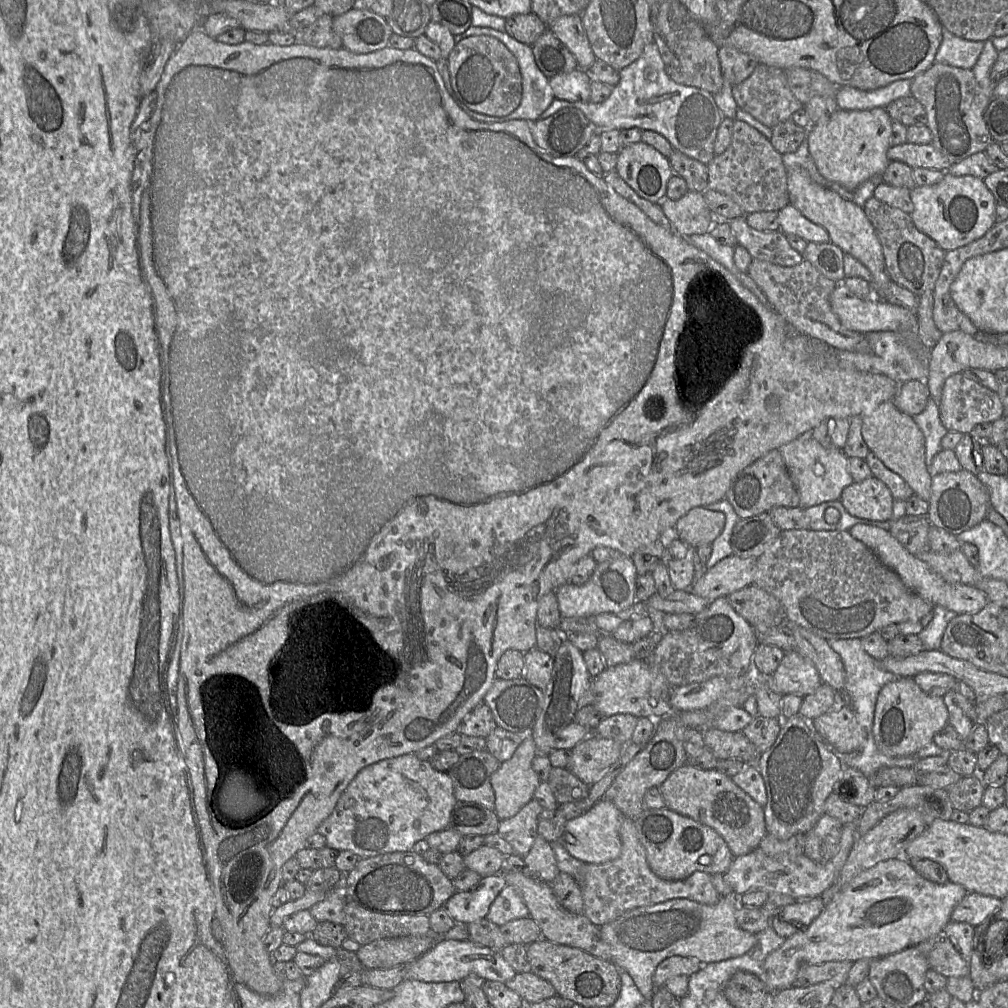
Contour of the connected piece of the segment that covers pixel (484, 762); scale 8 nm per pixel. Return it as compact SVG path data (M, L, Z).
M487 749L460 755L458 761L447 771L453 783L453 792L459 802L474 802L494 810L495 794L491 775L500 767L498 761Z

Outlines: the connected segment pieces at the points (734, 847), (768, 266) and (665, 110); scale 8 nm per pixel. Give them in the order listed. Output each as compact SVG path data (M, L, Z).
M685 763L667 777L659 786L659 790L665 801L666 808L714 829L724 839L734 857L755 850L763 837L767 835L763 807L740 789L731 777L716 769L700 769Z
M752 259L748 274L766 296L768 306L795 332L820 340L838 350L871 351L865 334L845 328L831 308L830 295L838 284L821 274L809 261L803 260L798 265L785 267Z
M655 41L647 44L641 56L627 67L619 70L619 83L613 87L610 96L603 102L570 102L554 98L549 107L540 115L539 119L544 119L554 114L558 110L566 107L574 107L581 110L584 115L597 127L598 131L622 130L637 127L641 130L652 130L664 136L674 149L685 155L709 164L715 157L714 143L717 136L718 127L724 118L720 112L713 94L708 91L678 84L674 82L664 68L664 63Z

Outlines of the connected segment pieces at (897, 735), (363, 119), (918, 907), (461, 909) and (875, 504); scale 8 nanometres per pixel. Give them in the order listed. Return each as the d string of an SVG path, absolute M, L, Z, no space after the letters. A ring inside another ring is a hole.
M899 677L886 684L878 695L872 733L881 753L888 757L905 757L932 742L935 734L948 722L949 714L943 697L929 696L911 677Z
M391 47L391 49L390 49L390 52L389 52L389 53L385 53L385 54L382 54L382 55L380 55L380 56L376 56L376 57L373 57L373 52L370 52L370 53L365 53L365 54L362 54L362 55L354 55L354 54L352 54L352 53L349 53L349 52L347 52L347 51L346 51L346 55L341 55L341 57L342 57L342 59L347 59L347 61L350 61L350 62L351 62L351 61L353 61L353 62L355 62L355 63L358 63L358 62L365 62L365 63L367 63L367 62L368 62L368 61L374 61L374 60L377 60L377 59L380 59L380 57L381 57L381 58L382 58L382 57L383 57L383 56L385 56L385 55L389 55L389 56L392 56L392 57L394 57L394 56L395 56L395 57L410 57L410 59L419 59L419 60L420 60L420 61L419 61L419 62L416 62L416 63L415 63L415 64L414 64L414 63L412 63L412 62L410 62L410 63L411 63L411 66L413 66L413 67L414 67L414 70L412 70L412 71L410 71L410 70L408 70L408 69L398 69L398 68L393 68L393 65L395 65L395 64L401 64L401 63L397 63L397 60L393 60L393 61L391 61L391 62L389 62L389 63L383 63L383 64L380 64L380 65L378 65L378 66L376 66L376 67L374 67L374 66L368 66L368 67L365 67L365 68L360 68L360 69L359 69L359 70L364 70L364 69L366 69L366 71L364 71L364 72L357 72L357 71L355 71L355 72L351 72L351 71L346 71L346 70L342 70L342 69L340 69L340 68L337 68L337 69L335 69L335 68L334 68L334 66L335 66L335 64L322 64L322 63L318 63L318 62L314 62L314 61L308 61L308 62L305 62L305 61L304 61L304 60L302 60L302 61L301 61L301 60L297 60L297 59L293 59L293 58L288 58L288 55L281 55L281 54L276 54L276 53L267 53L267 52L265 52L265 53L262 53L262 54L259 54L259 57L258 57L258 54L257 54L257 57L253 57L253 58L264 58L264 60L262 60L262 69L261 69L261 70L258 70L258 69L255 69L255 66L256 66L256 63L255 63L255 62L254 62L254 60L253 60L253 62L252 62L252 59L249 59L249 62L250 62L250 67L249 67L249 68L250 68L250 75L249 75L249 71L246 71L246 70L245 70L245 64L244 64L244 67L242 67L242 68L243 68L243 70L241 70L241 71L240 71L240 77L231 77L231 76L227 76L227 75L228 75L228 73L226 73L226 69L227 69L227 63L224 63L224 62L223 62L223 60L221 60L221 69L215 69L215 65L211 65L211 64L206 64L206 63L196 63L196 62L194 62L194 61L193 61L193 62L190 62L190 63L189 63L189 59L188 59L188 61L187 61L187 60L186 60L186 61L185 61L185 63L184 63L184 64L183 64L183 65L182 65L182 67L181 67L181 69L180 69L180 68L179 68L179 71L177 71L177 73L175 73L175 78L174 78L174 80L173 80L173 75L171 75L171 73L172 73L172 70L173 70L173 67L174 67L174 66L173 66L173 61L172 61L172 57L170 57L170 59L169 59L169 60L168 60L168 61L167 61L167 63L166 63L166 65L165 65L165 68L164 68L164 70L163 70L163 73L162 73L162 75L165 75L165 76L161 76L161 78L160 78L160 81L159 81L159 82L158 82L158 84L157 84L157 86L156 86L156 88L155 88L155 92L156 92L156 94L157 94L157 97L156 97L156 100L155 100L155 101L156 101L156 102L159 102L159 111L160 111L160 110L169 110L169 117L168 117L168 119L167 119L167 123L166 123L166 126L165 126L165 128L167 128L167 130L166 130L166 131L165 131L165 132L164 132L164 133L163 133L163 138L161 138L161 139L164 139L164 145L166 145L166 146L165 146L165 148L158 148L158 146L159 146L159 145L155 145L155 142L154 142L154 162L153 162L153 174L152 174L152 223L153 223L153 233L154 233L154 246L155 246L155 259L156 259L156 262L157 262L157 266L158 266L158 270L159 270L159 273L160 273L160 275L161 275L161 277L162 277L162 278L163 278L163 280L164 280L164 282L165 282L165 284L166 284L166 287L167 287L167 288L168 288L168 290L169 290L169 292L170 292L170 295L171 295L171 298L172 298L172 300L173 300L173 302L174 302L174 305L175 305L175 309L176 309L176 313L177 313L177 324L176 324L176 330L175 330L175 333L174 333L174 337L173 337L173 339L172 339L172 343L171 343L171 351L170 351L170 361L169 361L169 360L168 360L168 361L167 361L167 367L166 367L166 368L164 368L164 385L163 385L163 397L164 397L164 422L165 422L165 423L166 423L166 430L167 430L167 448L168 448L168 462L169 462L169 481L170 481L170 485L173 485L173 487L174 487L174 485L175 485L175 488L176 488L176 491L177 491L177 498L180 498L180 495L179 495L179 493L183 493L183 480L184 480L184 481L185 481L185 483L186 483L186 485L187 485L187 488L189 488L189 490L190 490L190 491L191 491L191 492L192 492L192 493L193 493L193 494L194 494L194 495L195 495L195 497L196 497L196 498L197 498L197 500L198 500L198 501L199 501L199 502L200 502L200 504L201 504L201 505L202 505L202 507L203 507L203 509L204 509L204 510L205 510L205 511L206 511L206 513L207 513L207 514L208 514L208 516L209 516L209 517L210 517L210 519L211 519L211 521L212 521L212 522L213 522L213 524L214 524L214 526L215 526L215 528L216 528L216 530L217 530L217 533L218 533L218 534L219 534L219 536L220 536L220 538L221 538L221 540L222 540L222 541L223 541L223 542L224 542L224 543L225 543L225 545L226 545L226 546L227 546L227 547L228 547L228 548L229 548L229 550L230 550L230 551L231 551L231 553L232 553L232 555L233 555L233 557L234 557L234 558L235 558L235 559L236 559L236 561L237 561L237 562L238 562L238 563L239 563L239 564L240 564L240 566L241 566L241 567L242 567L242 568L243 568L243 569L244 569L244 570L245 570L245 571L246 571L246 572L247 572L247 573L248 573L248 574L249 574L249 575L250 575L250 576L252 576L252 577L253 577L253 578L254 578L254 579L256 579L256 580L258 580L258 581L260 581L260 582L262 582L262 583L266 583L266 584L270 584L270 583L274 583L274 582L278 582L278 581L287 581L287 582L295 582L295 583L301 583L301 584L313 584L313 583L319 583L319 582L323 582L323 581L327 581L327 580L329 580L329 579L331 579L331 578L333 578L333 577L335 577L335 576L337 576L337 575L339 575L339 574L341 574L341 573L343 573L343 572L344 572L344 571L346 571L346 570L347 570L347 569L348 569L348 568L350 568L350 567L351 567L351 566L352 566L352 565L353 565L353 564L354 564L354 563L355 563L355 562L356 562L356 561L357 561L357 560L358 560L358 559L359 559L359 558L360 558L360 557L361 557L361 556L362 556L362 554L363 554L363 553L364 553L364 551L365 551L365 550L366 550L366 548L367 548L367 546L368 546L368 544L369 544L369 543L370 543L370 541L371 541L371 539L372 539L372 538L373 538L373 537L374 537L374 536L375 536L375 534L376 534L376 533L377 533L377 532L378 532L378 531L379 531L379 530L380 530L380 529L381 529L381 528L382 528L382 527L383 527L383 526L384 526L384 525L385 525L385 524L386 524L386 523L387 523L387 522L388 522L388 521L389 521L389 520L390 520L390 519L391 519L391 518L392 518L392 517L394 517L394 516L395 516L395 515L396 515L396 514L397 514L397 513L398 513L398 512L399 512L399 511L400 511L400 510L401 510L401 509L402 509L402 507L403 507L403 506L404 506L404 505L405 505L405 504L407 504L407 503L408 503L408 502L409 502L409 501L411 501L411 500L413 500L413 499L415 499L415 498L418 498L418 497L422 497L422 496L435 496L435 497L438 497L438 498L442 498L442 499L446 499L446 500L449 500L449 501L453 501L453 502L477 502L477 501L479 501L479 500L482 500L482 499L484 499L484 498L487 498L487 497L489 497L489 496L492 496L492 495L494 495L494 494L497 494L497 493L500 493L500 492L504 492L504 491L510 491L510 490L522 490L522 489L525 489L525 488L527 488L527 487L530 487L530 486L535 486L535 485L540 485L540 484L544 484L544 483L547 483L547 482L550 482L550 481L552 481L552 480L554 480L554 479L556 479L556 478L557 478L557 477L559 477L559 476L561 476L561 475L562 475L562 474L564 474L564 473L565 473L565 472L567 472L567 471L568 471L568 470L569 470L569 469L570 469L570 468L572 468L572 467L573 467L573 466L574 466L574 465L575 465L575 464L576 464L576 463L577 463L577 462L578 462L578 461L579 461L579 460L580 460L580 459L581 459L581 458L582 458L582 456L583 456L583 455L584 455L584 454L585 454L585 453L586 453L586 451L587 451L587 450L588 450L588 449L589 449L589 447L590 447L590 446L591 446L591 445L592 445L592 443L593 443L593 442L594 442L594 440L595 440L595 438L596 438L596 436L597 436L597 433L598 433L598 431L599 431L599 430L600 430L600 429L601 429L601 427L602 427L602 426L603 426L603 424L604 424L604 423L605 423L605 422L606 422L606 421L607 421L607 420L608 420L608 418L609 418L609 417L610 417L610 416L611 416L611 415L612 415L612 414L613 414L613 413L614 413L614 412L615 412L615 411L616 411L616 410L617 410L617 409L618 409L618 408L620 408L620 407L621 407L621 406L622 406L622 405L623 405L623 404L625 404L625 403L626 403L626 402L627 402L627 401L629 401L629 400L630 400L630 399L631 399L631 398L632 398L632 397L633 397L633 396L635 396L635 395L636 395L636 394L637 394L637 393L638 393L638 392L639 392L639 391L640 391L640 390L643 390L643 388L644 388L644 387L645 387L645 384L646 384L646 382L647 382L647 379L648 379L648 377L649 377L649 375L650 375L650 373L651 373L651 371L652 371L652 369L653 369L653 367L654 367L654 364L655 364L655 361L656 361L656 354L657 354L657 350L658 350L658 345L659 345L659 343L671 343L671 342L672 342L672 338L673 338L673 337L674 337L674 336L675 336L675 334L676 334L676 333L678 333L678 331L679 331L679 330L687 330L687 334L685 334L685 336L690 336L690 326L686 326L686 327L685 327L685 324L684 324L684 323L683 323L683 322L684 322L684 320L686 320L686 311L685 311L685 310L687 310L687 288L686 288L686 291L684 291L684 293L685 293L685 299L681 299L681 303L680 303L680 306L679 306L679 309L678 309L678 314L672 314L672 312L671 312L671 291L670 291L670 290L671 290L671 279L670 279L670 275L669 275L669 271L668 271L668 269L667 269L667 267L666 267L666 265L665 265L665 264L664 264L664 262L663 262L663 261L662 261L662 260L661 260L661 259L660 259L660 258L659 258L659 257L658 257L658 256L656 256L656 255L655 255L655 254L654 254L654 253L653 253L653 252L652 252L652 251L651 251L651 250L650 250L650 249L649 249L649 248L648 248L648 247L647 247L647 246L646 246L646 244L645 244L645 243L644 243L644 242L643 242L643 241L642 241L642 240L641 240L641 239L640 239L640 238L639 238L639 237L638 237L638 235L636 235L636 234L635 234L635 233L634 233L634 232L633 232L633 231L632 231L632 230L631 230L631 229L630 229L630 228L628 228L628 227L627 227L627 226L624 226L624 225L622 225L622 224L620 224L620 223L618 223L618 222L616 222L616 221L615 221L615 220L614 220L614 219L612 219L612 218L611 218L611 217L610 217L610 216L609 216L609 214L608 214L608 213L607 213L607 212L606 212L606 210L605 210L605 209L604 209L604 207L603 207L603 205L602 205L602 203L601 203L601 201L600 201L600 198L599 198L599 195L598 195L598 193L597 193L597 191L596 191L596 189L595 189L595 188L594 188L594 187L593 187L593 186L592 186L592 185L591 185L591 184L590 184L590 183L589 183L589 182L588 182L588 181L587 181L587 180L586 180L586 179L585 179L585 178L584 178L584 177L583 177L583 176L582 176L582 175L581 175L581 174L580 174L580 173L579 173L579 172L578 172L578 171L576 171L576 170L575 170L575 169L573 169L573 168L571 168L571 167L564 167L564 166L556 166L556 165L554 165L554 164L551 164L551 163L549 163L549 162L546 162L546 161L545 161L545 160L543 160L543 159L541 159L541 158L540 158L540 157L539 157L539 156L538 156L538 155L537 155L537 154L536 154L536 153L535 153L535 152L534 152L534 151L533 151L533 150L532 150L532 149L531 149L531 148L530 148L530 147L529 147L529 146L527 146L527 145L526 145L526 144L525 144L525 143L523 143L523 142L522 142L522 141L520 141L520 140L518 140L518 139L517 139L517 138L515 138L515 137L513 137L513 136L511 136L511 135L510 135L510 134L507 134L507 133L505 133L505 132L494 132L494 131L490 131L490 130L468 130L468 129L462 129L462 128L459 128L459 127L457 127L457 126L455 126L455 125L453 125L453 124L451 124L451 123L450 123L450 122L449 122L449 120L448 120L448 118L447 118L447 117L446 117L446 114L445 114L445 113L444 113L444 111L443 111L443 109L442 109L442 106L441 106L441 104L440 104L440 97L439 97L439 93L443 93L443 92L442 92L442 90L441 90L441 87L440 87L440 86L441 86L441 85L442 85L442 76L441 76L441 73L440 73L440 71L438 71L438 70L437 70L437 67L438 67L438 62L436 62L436 61L434 61L434 60L432 60L432 59L430 59L430 58L428 58L428 57L426 57L426 56L424 56L424 55L423 55L423 56L421 56L421 55L419 55L419 54L420 54L420 52L419 52L419 51L418 51L418 50L416 50L416 49L415 49L415 48L410 48L410 49L397 49L397 48L393 48L393 47ZM275 61L279 61L279 64L274 64L274 66L273 66L273 65L271 65L271 66L270 66L270 68L268 68L268 67L264 67L264 66L265 66L265 65L266 65L266 63L267 63L267 62L268 62L268 63L271 63L271 62L275 62ZM171 462L174 462L174 465L175 465L175 466L177 466L177 470L180 470L180 471L174 471L174 476L172 476L172 483L171 483Z
M905 858L889 859L860 872L849 884L825 905L819 916L807 927L786 938L784 943L765 959L763 972L758 976L771 993L792 986L803 963L823 964L829 961L877 959L902 951L937 936L951 921L954 908L967 895L960 884L931 882L919 875Z
M502 873L482 877L473 889L455 892L444 908L456 923L468 924L486 918L490 905L506 884Z
M874 476L844 488L840 502L850 515L857 518L873 521L893 518L892 494L885 483Z

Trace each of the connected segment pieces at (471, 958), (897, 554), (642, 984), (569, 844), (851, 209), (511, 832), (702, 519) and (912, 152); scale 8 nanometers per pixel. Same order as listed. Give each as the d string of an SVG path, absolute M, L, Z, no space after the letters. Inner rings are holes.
M439 939L431 949L405 965L407 965L405 980L417 980L422 982L460 982L466 976L475 974L485 980L505 983L517 973L504 959L500 951L474 943L470 939Z
M856 524L848 531L856 540L875 553L883 565L892 569L904 585L934 606L942 606L955 614L977 613L989 602L987 595L972 585L951 584L934 572L925 562L911 554L892 534L873 525Z
M721 896L714 905L674 898L637 907L600 926L600 936L610 948L611 962L628 972L643 996L651 1000L656 990L653 975L664 959L678 955L695 957L708 964L741 956L756 944L756 935L737 924L738 897Z
M602 798L585 814L566 822L559 843L574 858L585 863L602 864L612 861L621 852L620 827L624 817L611 801Z
M803 168L787 170L789 201L804 217L822 226L829 234L830 241L861 262L871 273L871 288L887 286L891 278L886 270L881 244L875 230L862 207L853 201L843 199L838 193L817 184Z
M533 798L517 814L500 821L497 833L513 847L515 854L524 857L531 849L538 836L538 816L542 810Z
M696 507L682 516L674 528L674 536L668 537L668 548L673 558L690 557L690 548L702 544L711 544L722 532L725 515L710 511L705 507Z
M903 143L890 146L886 152L888 161L899 161L910 168L926 168L946 171L950 161L943 156L932 144Z

